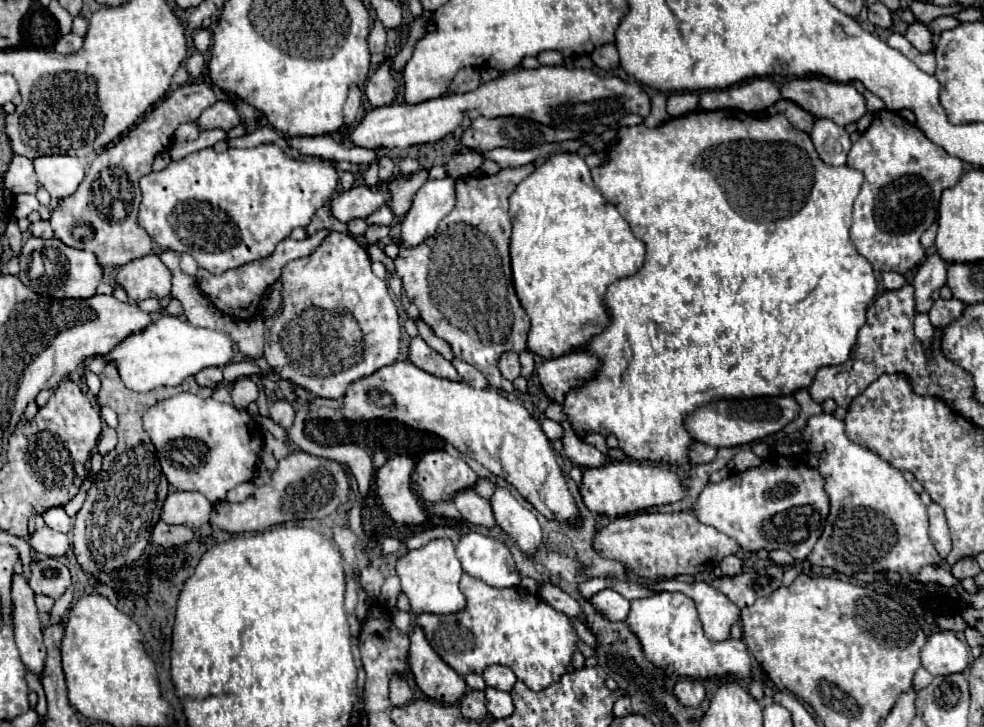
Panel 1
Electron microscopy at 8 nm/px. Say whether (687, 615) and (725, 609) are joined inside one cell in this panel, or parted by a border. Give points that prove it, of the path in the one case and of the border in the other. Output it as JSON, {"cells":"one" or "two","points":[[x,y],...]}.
{"cells":"two","points":[[659,592],[685,593],[695,601],[700,621],[706,635],[710,639],[723,641],[724,639],[731,638]]}

